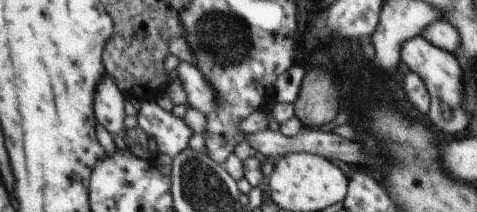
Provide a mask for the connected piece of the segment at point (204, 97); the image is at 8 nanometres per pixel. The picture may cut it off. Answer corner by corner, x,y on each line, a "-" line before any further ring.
180,61
176,68
182,87
187,94
187,104
199,112
213,113
217,109
215,93
209,85
209,81
201,75
201,71
186,61

